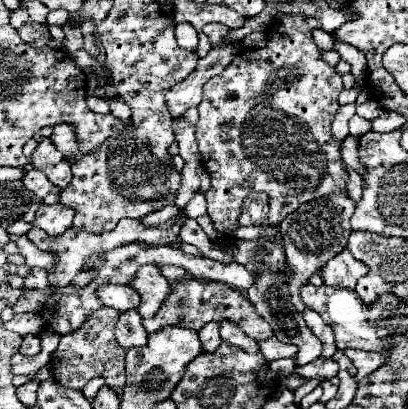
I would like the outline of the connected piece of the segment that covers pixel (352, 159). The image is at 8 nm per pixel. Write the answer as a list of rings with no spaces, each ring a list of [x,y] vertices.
[[[348,136],[346,140],[344,140],[344,144],[342,144],[342,160],[344,160],[344,164],[348,164],[350,168],[354,168],[358,174],[366,174],[366,168],[362,168],[362,164],[358,162],[358,138],[354,138],[354,136]]]

